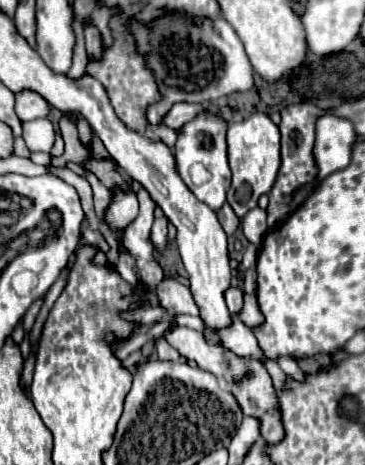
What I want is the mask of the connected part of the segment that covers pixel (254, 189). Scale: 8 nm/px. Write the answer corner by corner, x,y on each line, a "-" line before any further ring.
255,112
247,120
233,122
229,126
227,146
229,146
229,166
233,172
233,182
227,192
227,202
239,218
243,218
249,210
257,206
261,194
269,194
269,190
273,188
273,182
281,168
279,144
281,144
279,126
273,124
273,120
267,114

